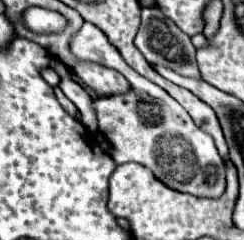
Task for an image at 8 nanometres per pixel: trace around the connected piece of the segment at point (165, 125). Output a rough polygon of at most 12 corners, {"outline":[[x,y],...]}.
{"outline":[[92,23],[74,55],[120,71],[124,95],[94,101],[118,165],[170,189],[224,195],[224,161],[162,87]]}

